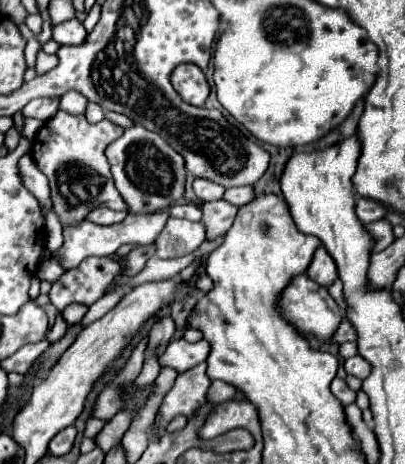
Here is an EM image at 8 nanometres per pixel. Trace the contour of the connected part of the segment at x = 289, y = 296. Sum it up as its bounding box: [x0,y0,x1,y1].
[279,275,343,343]

